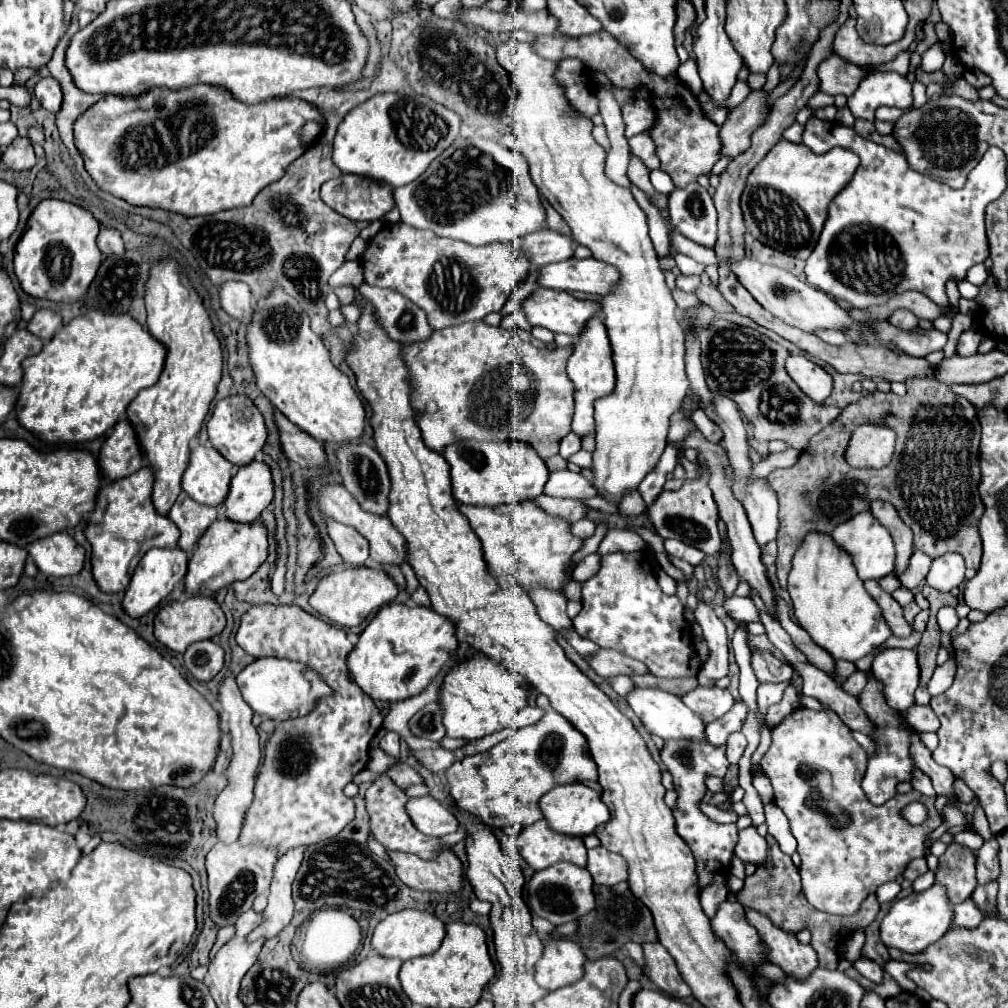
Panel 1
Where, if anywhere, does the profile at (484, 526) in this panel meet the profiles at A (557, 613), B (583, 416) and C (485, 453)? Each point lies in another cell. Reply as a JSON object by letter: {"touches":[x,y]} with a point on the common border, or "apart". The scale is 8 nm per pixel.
{"A":{"touches":[546,589]},"B":"apart","C":{"touches":[498,504]}}

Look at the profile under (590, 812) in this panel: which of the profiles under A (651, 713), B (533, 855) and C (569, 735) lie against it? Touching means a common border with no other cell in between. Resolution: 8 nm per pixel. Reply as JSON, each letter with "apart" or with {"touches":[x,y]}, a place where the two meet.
{"A":"apart","B":{"touches":[560,832]},"C":{"touches":[553,788]}}

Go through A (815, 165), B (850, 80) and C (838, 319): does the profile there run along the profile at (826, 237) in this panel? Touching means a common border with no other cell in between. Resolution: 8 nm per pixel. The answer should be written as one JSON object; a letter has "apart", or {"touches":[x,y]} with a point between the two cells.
{"A":{"touches":[838,193]},"B":"apart","C":{"touches":[819,288]}}

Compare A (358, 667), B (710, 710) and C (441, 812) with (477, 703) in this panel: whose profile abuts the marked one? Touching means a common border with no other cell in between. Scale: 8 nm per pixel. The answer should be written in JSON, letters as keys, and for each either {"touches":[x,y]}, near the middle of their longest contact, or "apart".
{"A":{"touches":[450,656]},"B":"apart","C":"apart"}

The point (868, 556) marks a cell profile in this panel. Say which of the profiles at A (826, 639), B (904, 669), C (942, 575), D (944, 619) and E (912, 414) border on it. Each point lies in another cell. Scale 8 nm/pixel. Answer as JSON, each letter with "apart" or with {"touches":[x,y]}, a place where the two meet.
{"A":{"touches":[849,555]},"B":"apart","C":"apart","D":"apart","E":{"touches":[848,520]}}

